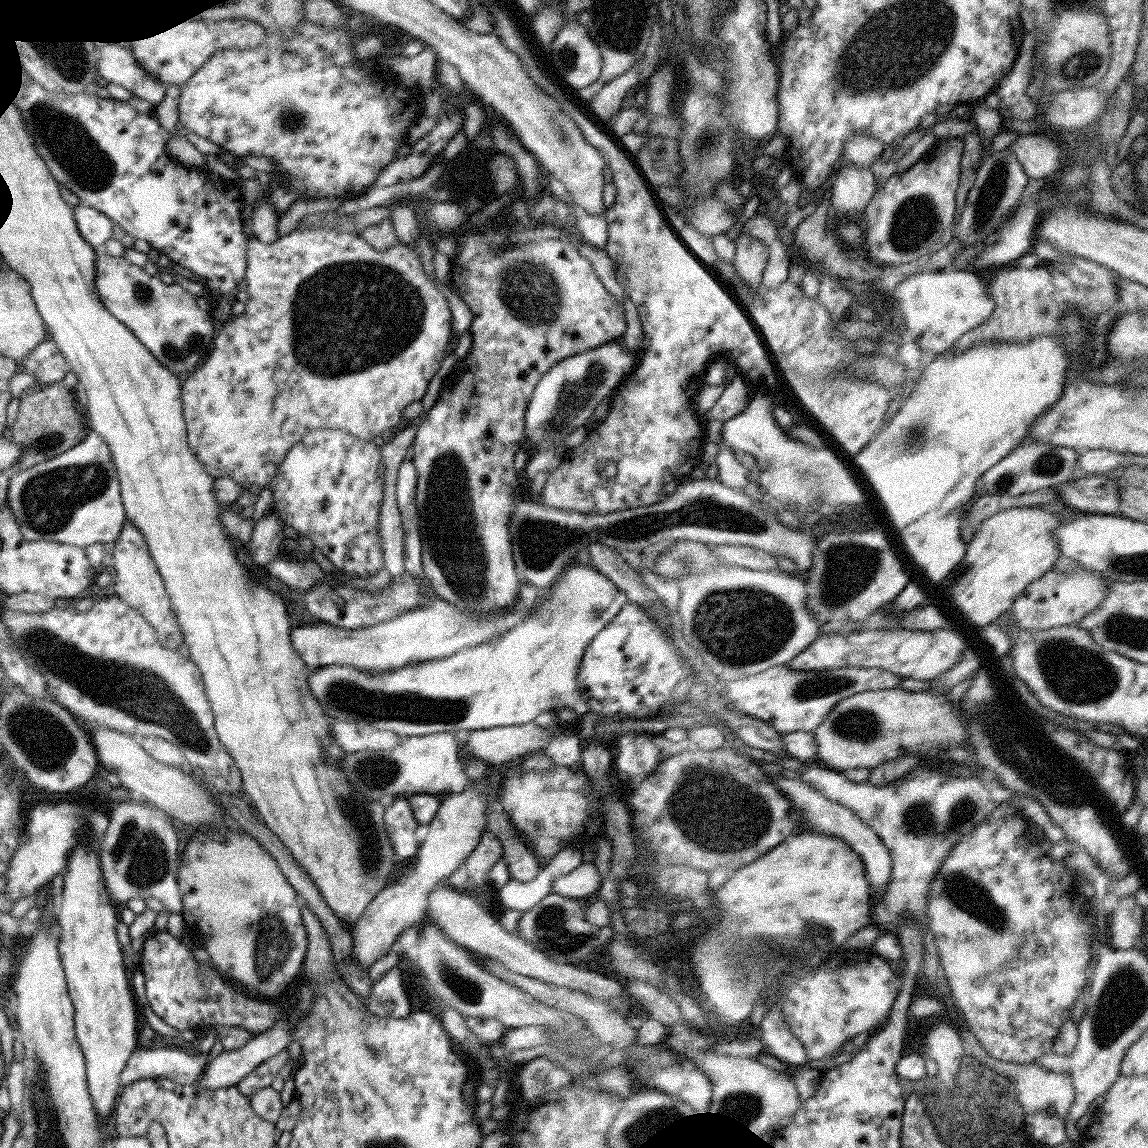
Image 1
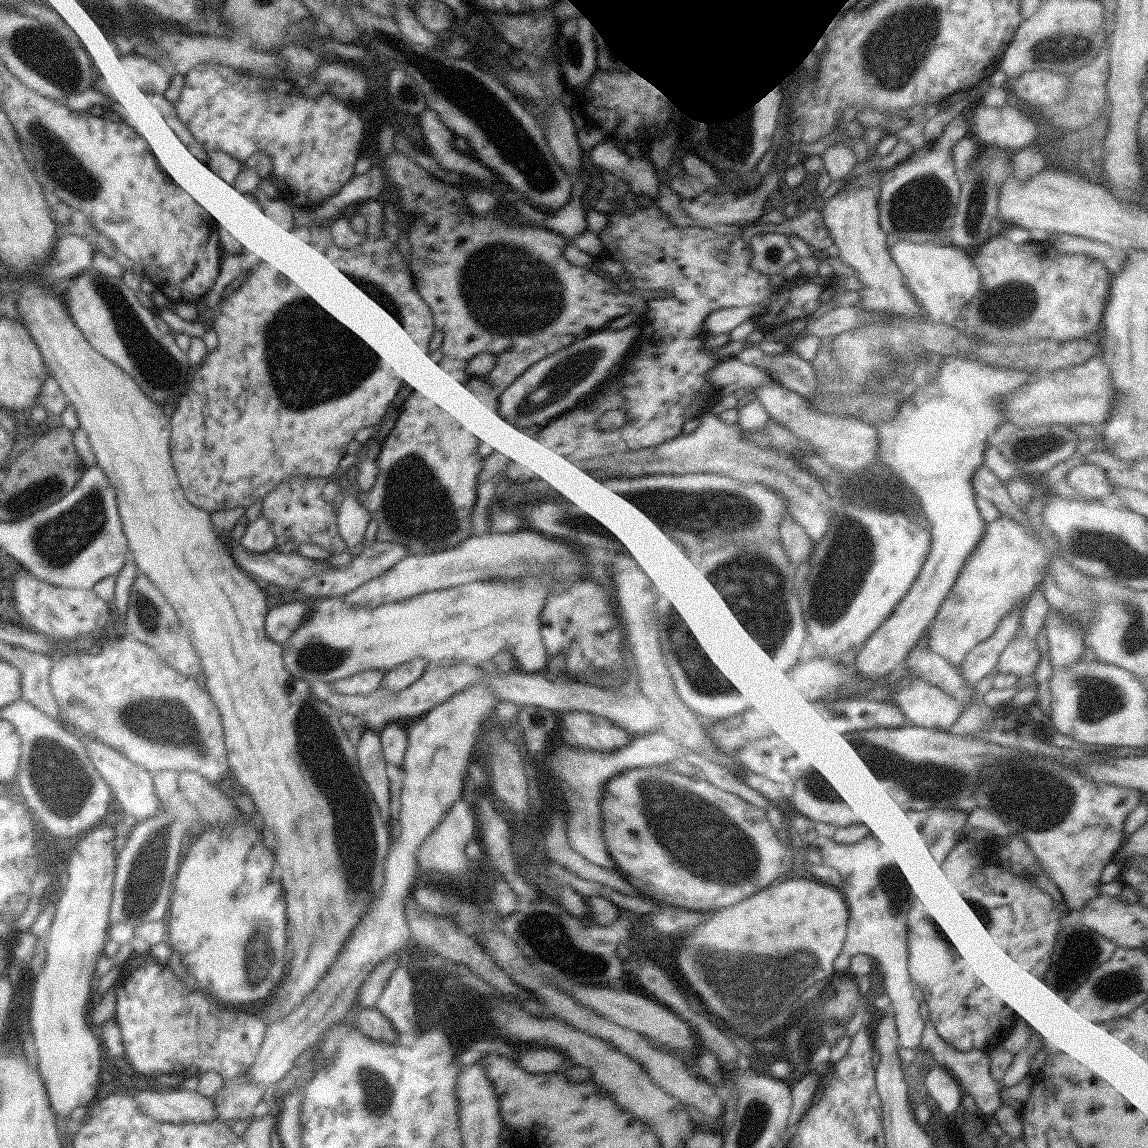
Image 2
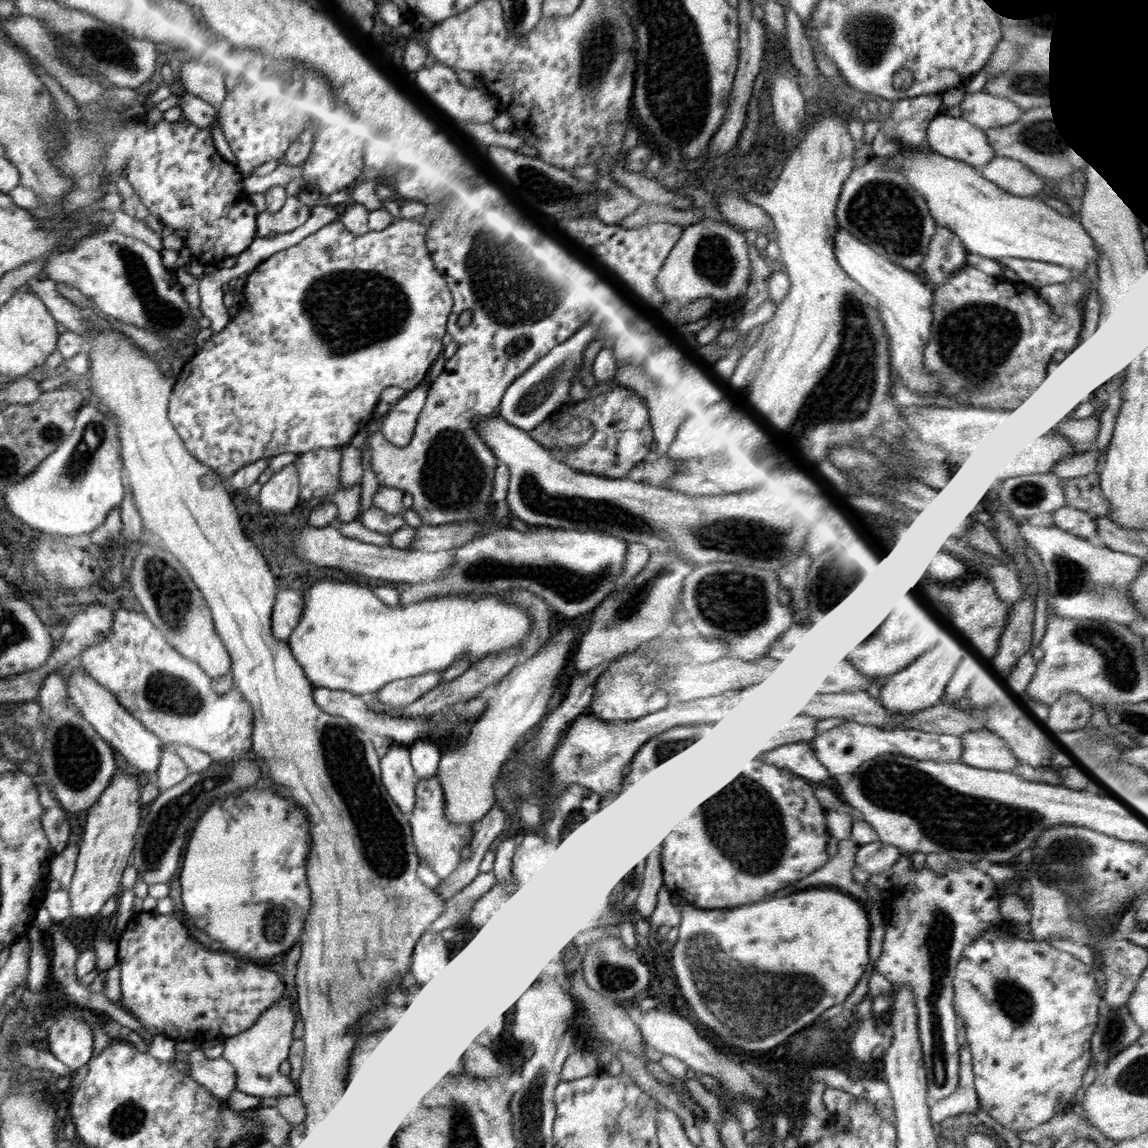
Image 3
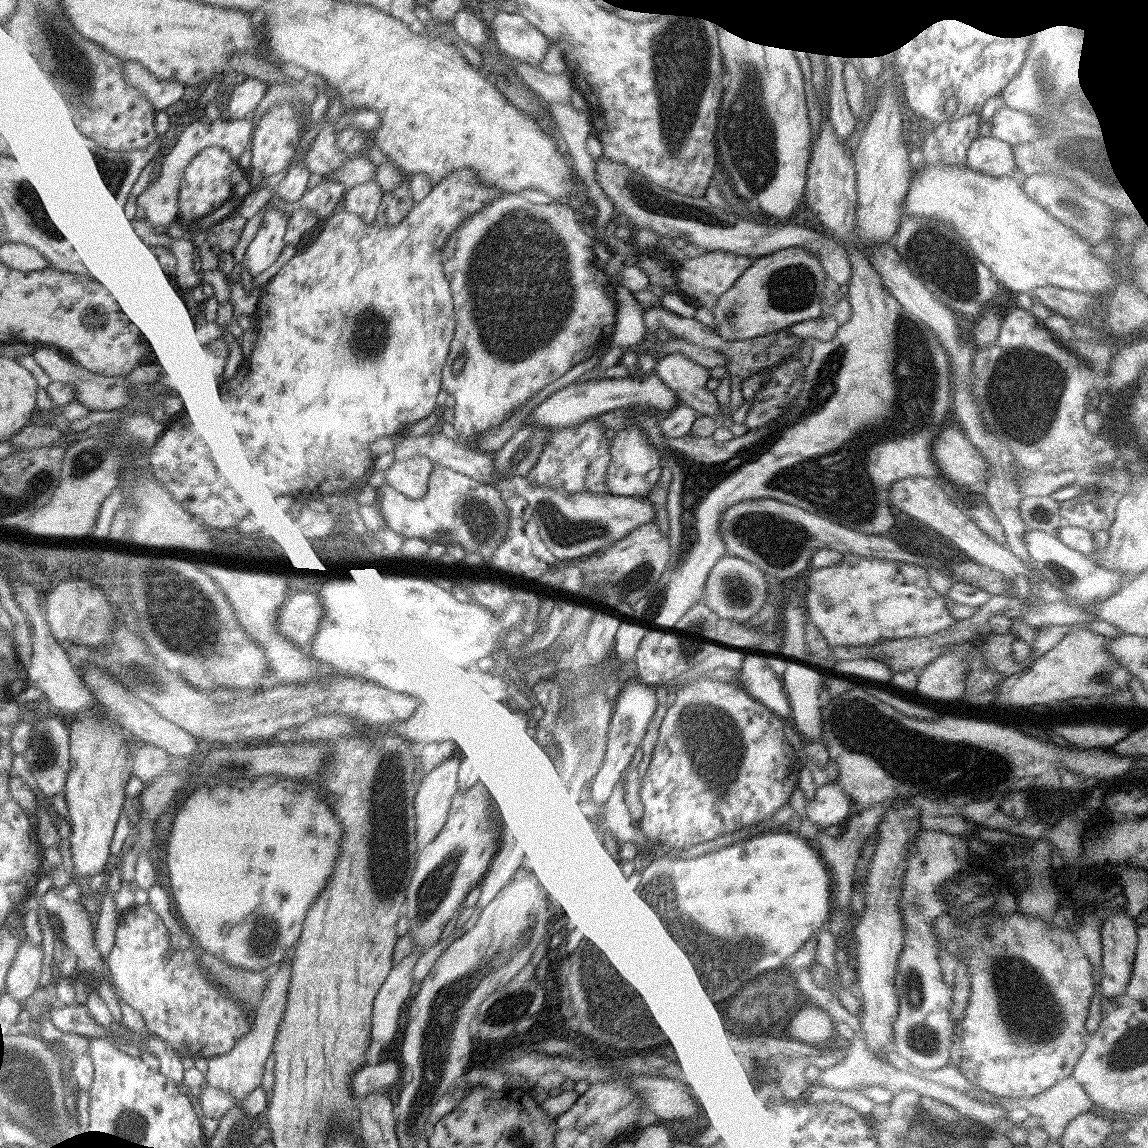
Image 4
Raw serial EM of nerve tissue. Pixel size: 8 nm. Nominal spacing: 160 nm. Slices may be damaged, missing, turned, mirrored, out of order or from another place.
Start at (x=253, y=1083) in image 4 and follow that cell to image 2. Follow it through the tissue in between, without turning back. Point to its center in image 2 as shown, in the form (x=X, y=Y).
(x=237, y=1099)

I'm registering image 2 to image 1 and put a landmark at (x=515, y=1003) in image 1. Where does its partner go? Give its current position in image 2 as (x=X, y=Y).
(x=534, y=1022)

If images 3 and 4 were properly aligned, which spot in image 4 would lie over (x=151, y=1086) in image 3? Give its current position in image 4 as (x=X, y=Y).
(x=148, y=1097)

